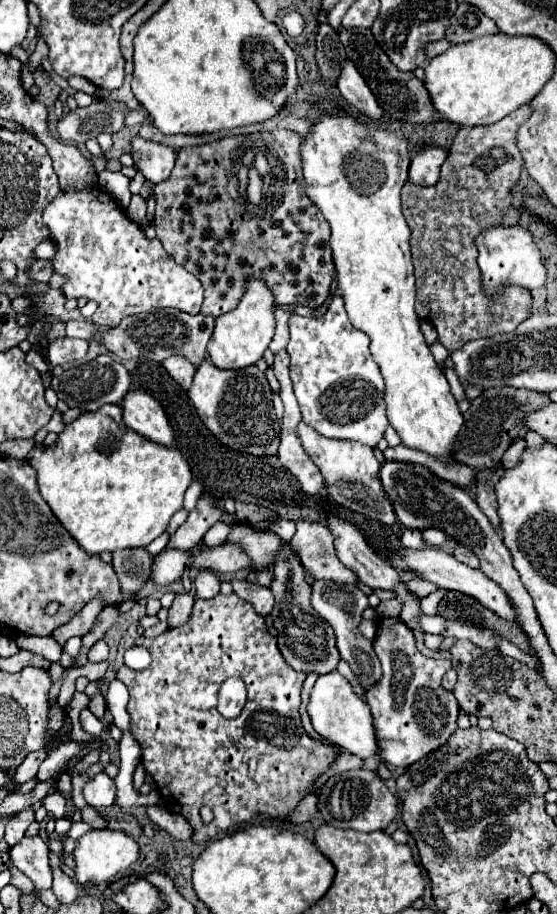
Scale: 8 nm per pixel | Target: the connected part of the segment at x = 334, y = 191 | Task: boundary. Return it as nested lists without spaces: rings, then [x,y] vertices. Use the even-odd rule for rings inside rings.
[[[331,112],[325,116],[311,134],[303,138],[301,146],[303,176],[307,196],[319,206],[327,222],[331,224],[331,250],[335,270],[339,274],[339,290],[345,300],[345,310],[355,328],[369,334],[369,350],[373,360],[379,364],[385,380],[385,402],[391,426],[401,436],[407,448],[421,450],[445,466],[459,466],[455,460],[457,434],[463,426],[457,400],[451,394],[449,382],[433,360],[433,354],[419,328],[419,316],[415,314],[415,278],[409,252],[411,230],[401,212],[401,188],[407,182],[409,172],[409,150],[403,132],[387,132],[381,128],[367,126],[349,112]]]

